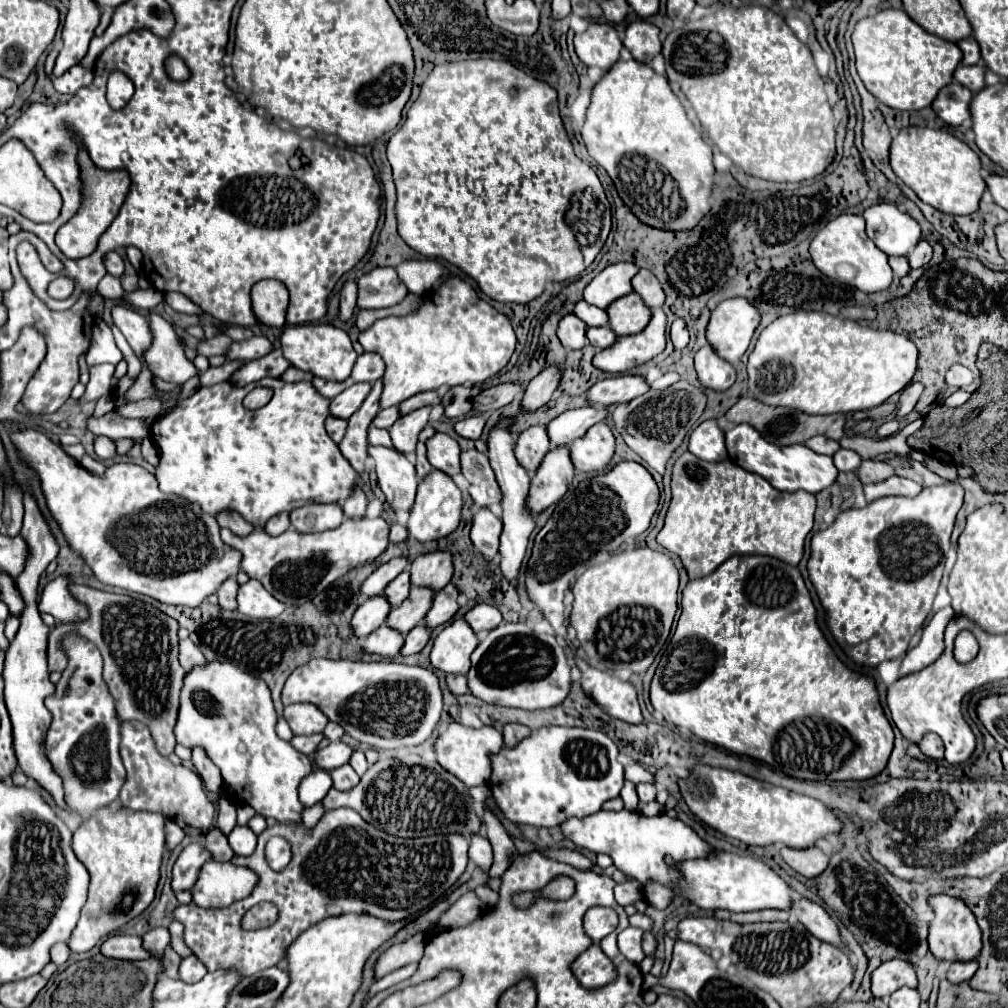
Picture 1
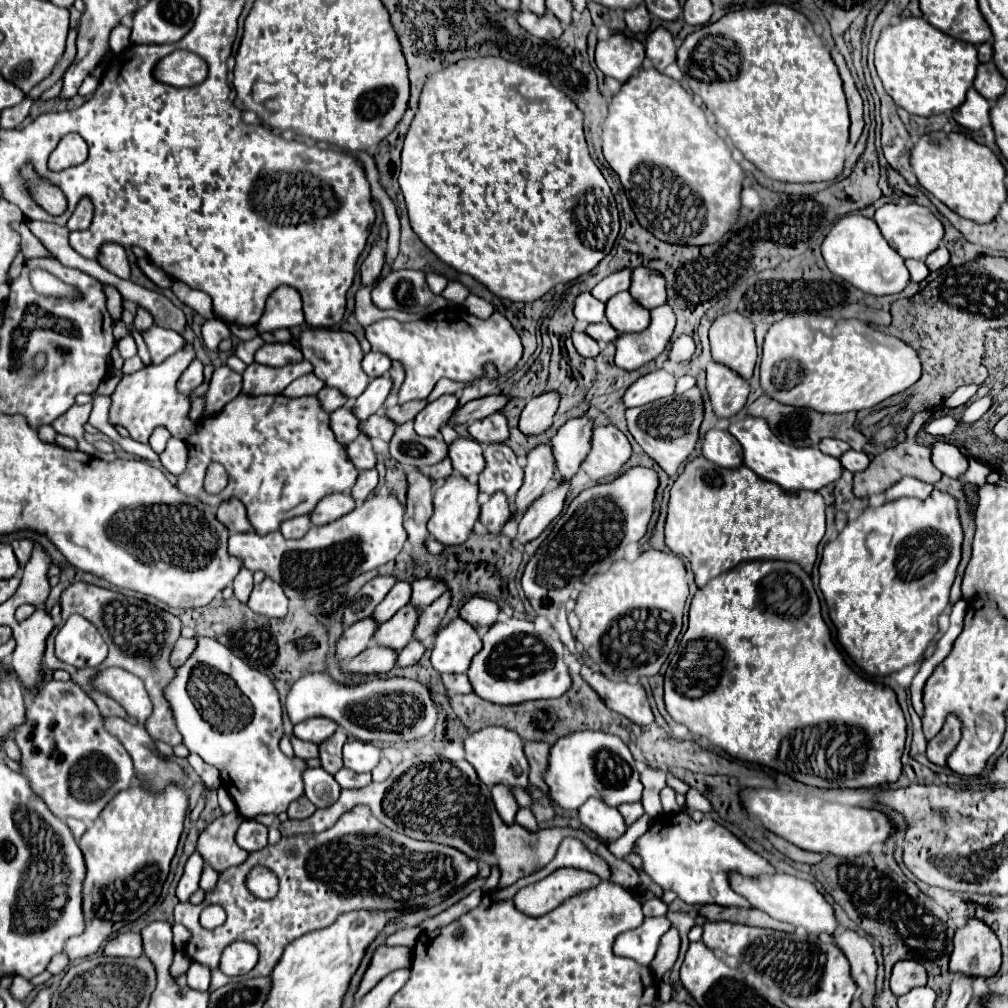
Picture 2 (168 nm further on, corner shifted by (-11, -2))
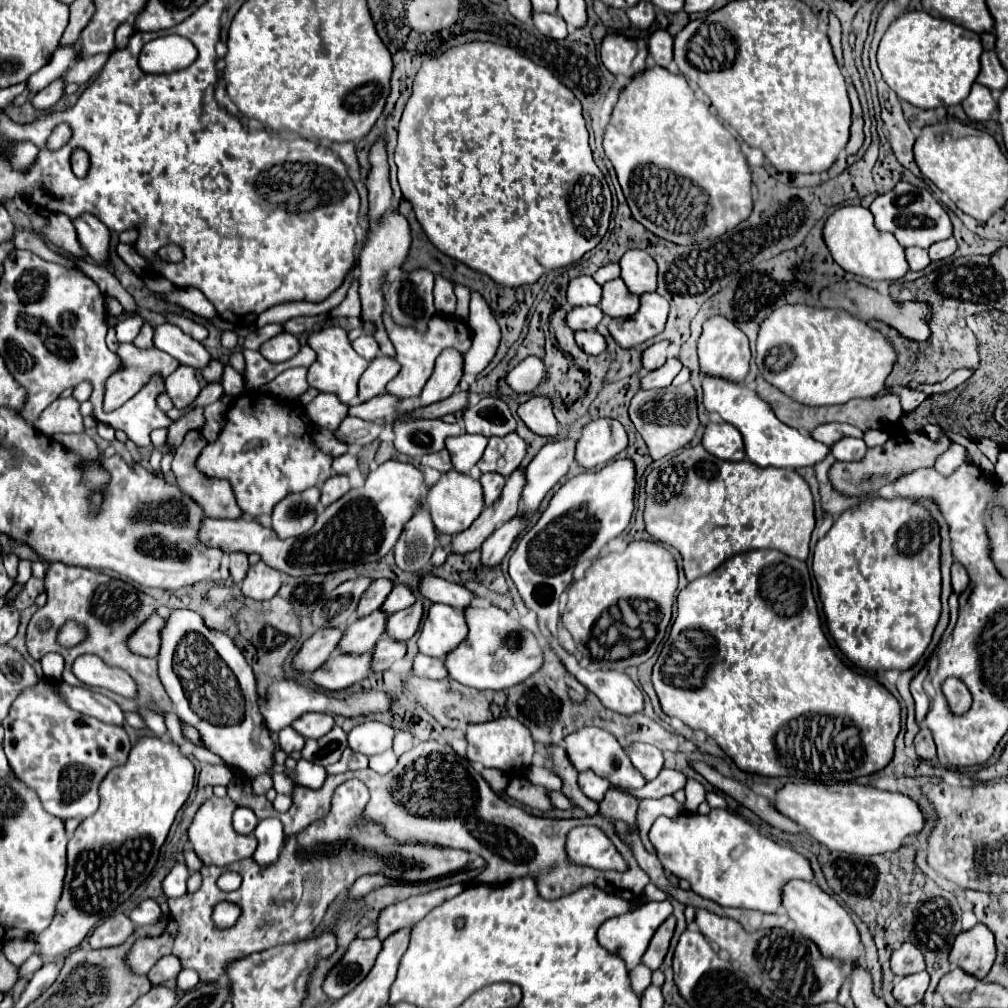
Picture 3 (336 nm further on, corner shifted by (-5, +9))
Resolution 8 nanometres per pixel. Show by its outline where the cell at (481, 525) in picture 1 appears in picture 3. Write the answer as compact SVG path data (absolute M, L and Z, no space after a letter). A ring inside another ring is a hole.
M484 473L480 477L480 483L484 487L484 505L490 507L502 493L502 487L504 487L504 477L500 477L498 473Z

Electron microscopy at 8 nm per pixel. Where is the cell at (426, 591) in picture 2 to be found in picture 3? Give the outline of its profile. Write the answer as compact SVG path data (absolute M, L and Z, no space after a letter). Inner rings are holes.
M398 583L398 585L392 589L392 593L388 595L388 599L384 601L382 609L392 615L392 613L396 613L396 611L400 611L400 609L406 609L406 607L412 605L414 601L416 601L416 595L412 593L412 589L410 589L408 585L404 585L404 583Z

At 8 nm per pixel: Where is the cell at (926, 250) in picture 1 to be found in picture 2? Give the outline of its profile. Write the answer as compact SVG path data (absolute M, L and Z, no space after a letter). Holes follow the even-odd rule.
M942 244L942 248L938 248L938 250L934 250L928 258L926 258L926 266L928 266L928 270L940 270L942 266L946 266L950 262L950 252L946 250L946 246Z

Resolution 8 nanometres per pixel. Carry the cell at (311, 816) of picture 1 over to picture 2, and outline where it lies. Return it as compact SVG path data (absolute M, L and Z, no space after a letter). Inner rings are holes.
M300 796L298 800L294 800L288 808L288 818L296 818L296 820L302 820L302 818L308 818L312 816L316 810L316 806L306 798L306 796Z

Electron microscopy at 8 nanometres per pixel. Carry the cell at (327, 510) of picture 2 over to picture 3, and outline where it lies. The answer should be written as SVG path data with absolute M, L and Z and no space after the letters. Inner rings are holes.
M332 475L324 485L322 485L322 495L320 495L320 503L324 507L328 507L330 503L338 501L342 495L346 495L350 491L350 481L346 475Z

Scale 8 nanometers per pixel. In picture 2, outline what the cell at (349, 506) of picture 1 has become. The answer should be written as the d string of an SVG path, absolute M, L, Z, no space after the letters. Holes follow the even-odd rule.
M376 468L362 470L358 474L358 480L354 482L354 488L352 488L352 496L354 496L356 504L362 504L374 492L376 484L378 484L378 472L376 472Z

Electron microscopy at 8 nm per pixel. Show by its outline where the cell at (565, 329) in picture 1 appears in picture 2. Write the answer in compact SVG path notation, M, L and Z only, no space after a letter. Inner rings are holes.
M576 328L572 332L572 340L574 340L574 346L576 346L580 356L584 356L584 358L596 358L598 356L598 352L600 352L598 342L592 340L582 328Z

